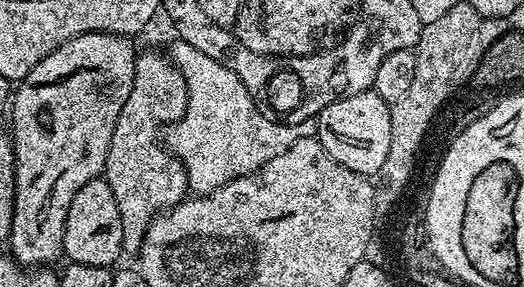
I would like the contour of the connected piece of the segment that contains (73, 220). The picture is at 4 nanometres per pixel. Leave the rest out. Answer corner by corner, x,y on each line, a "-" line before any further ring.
103,176
94,178
74,195
70,211
66,211
66,235
64,257
74,265
112,267
122,257
122,215
118,215
118,203
114,191
105,183

